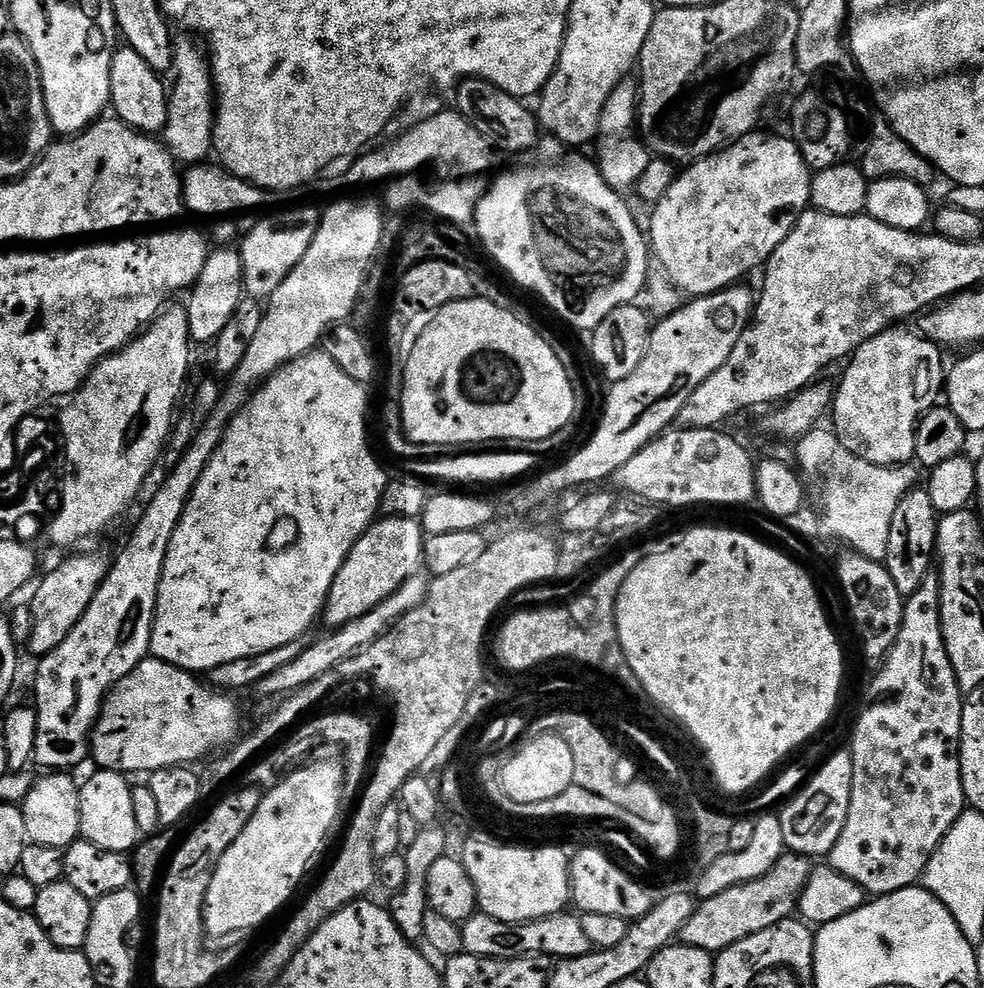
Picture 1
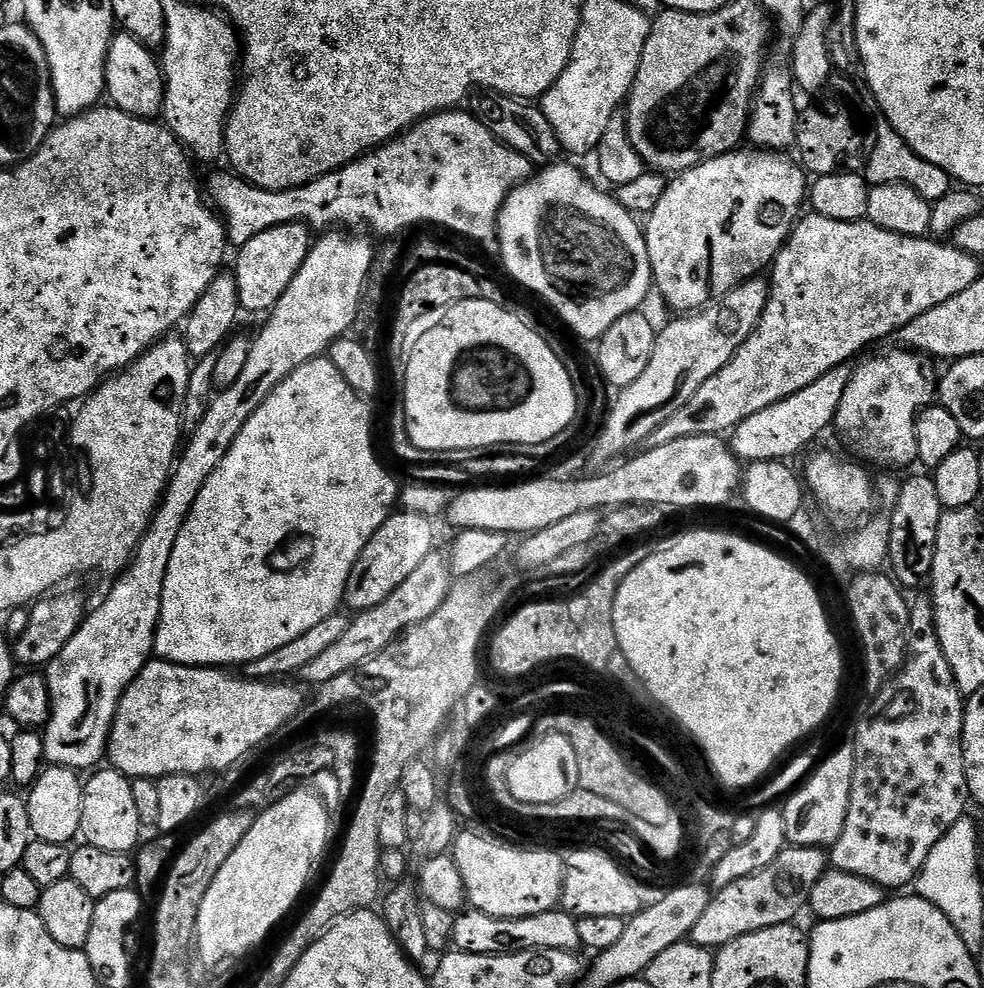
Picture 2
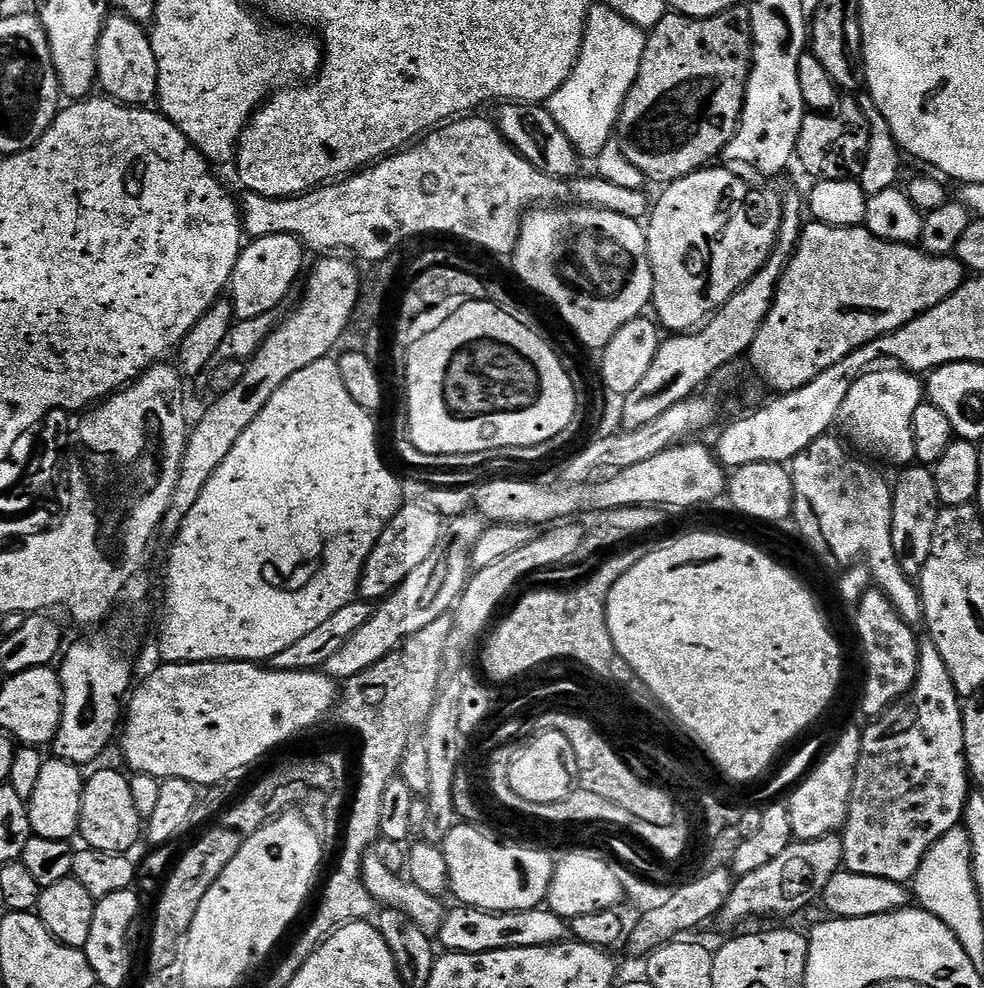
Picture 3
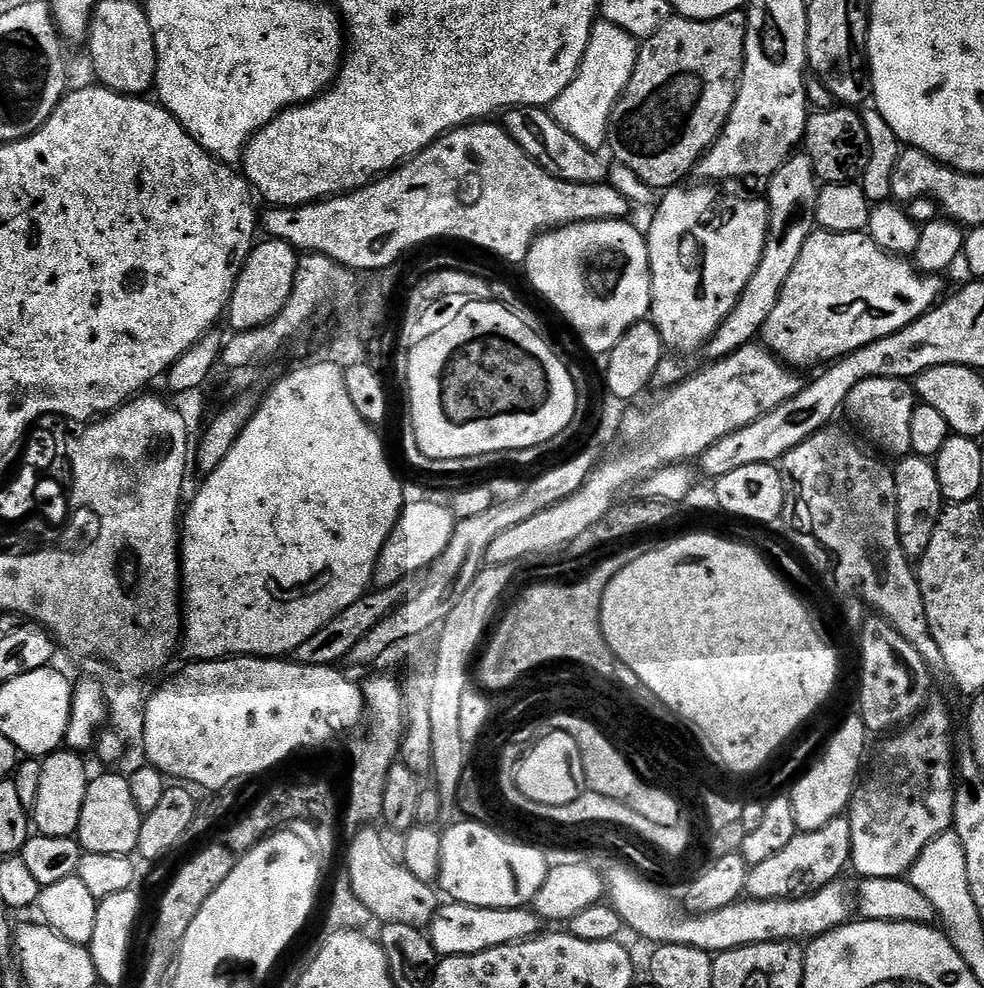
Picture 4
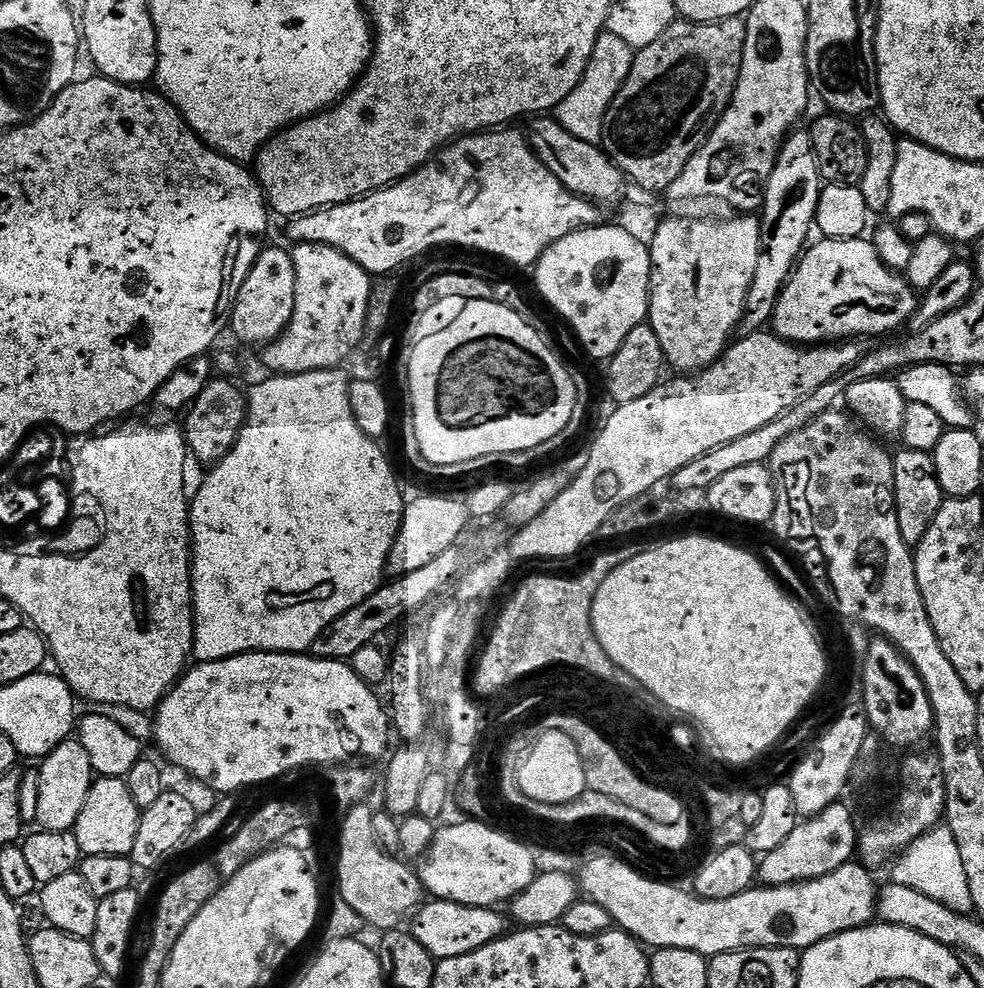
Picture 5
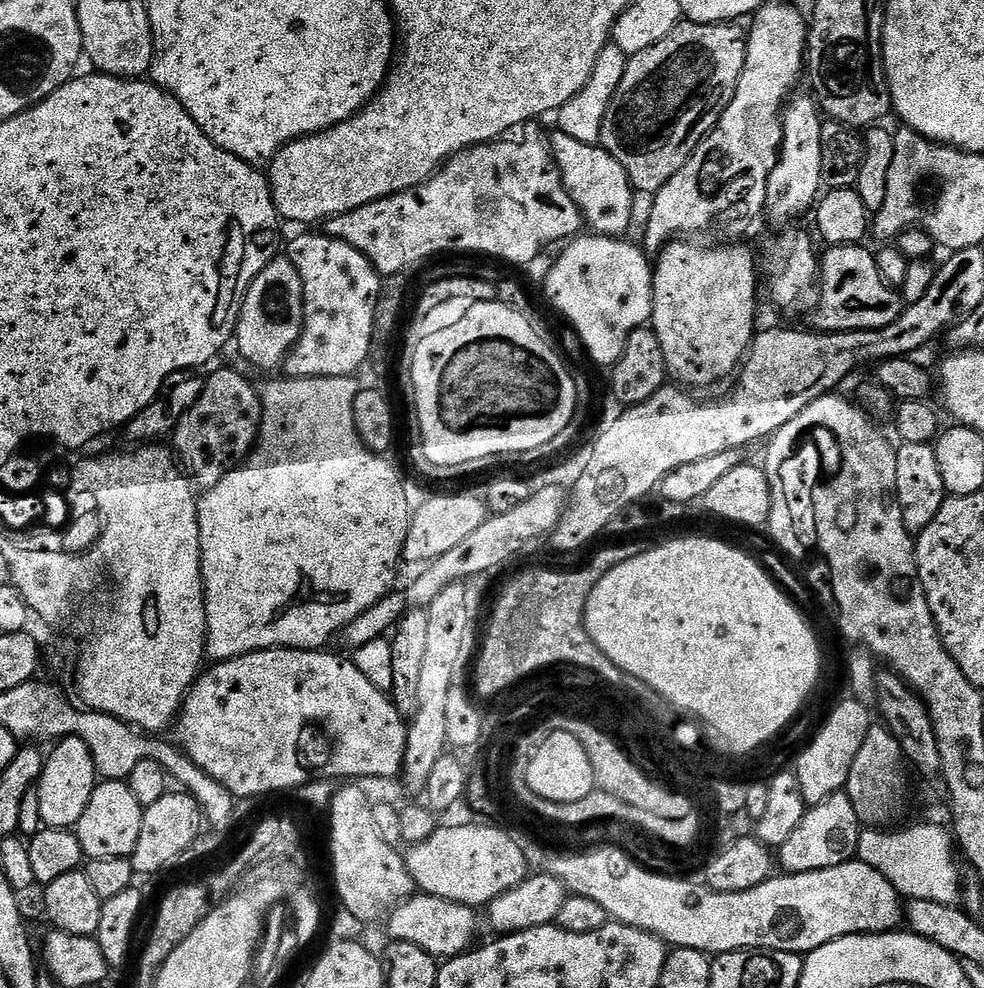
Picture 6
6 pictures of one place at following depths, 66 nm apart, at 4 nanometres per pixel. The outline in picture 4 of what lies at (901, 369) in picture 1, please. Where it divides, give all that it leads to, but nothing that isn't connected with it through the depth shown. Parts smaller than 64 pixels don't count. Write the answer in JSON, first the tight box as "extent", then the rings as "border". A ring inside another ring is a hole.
{"extent":[846,378,918,458],"border":[[[870,378],[866,382],[858,382],[854,390],[850,390],[846,405],[846,416],[853,420],[878,447],[884,452],[889,452],[895,458],[903,458],[912,452],[910,446],[910,414],[918,403],[918,397],[913,385],[907,380],[895,380],[894,378]]]}

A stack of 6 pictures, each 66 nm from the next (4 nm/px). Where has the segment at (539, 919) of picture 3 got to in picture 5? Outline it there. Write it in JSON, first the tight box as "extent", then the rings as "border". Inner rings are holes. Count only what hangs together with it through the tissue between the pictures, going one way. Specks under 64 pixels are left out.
{"extent":[410,898,509,962],"border":[[[432,898],[421,904],[411,917],[410,931],[414,938],[418,938],[418,942],[422,942],[422,946],[426,946],[426,950],[437,962],[446,958],[458,958],[500,939],[509,931],[509,921],[506,916],[504,921],[504,916],[500,912],[503,911],[496,908],[475,908]]]}

